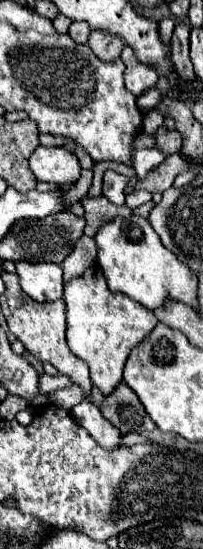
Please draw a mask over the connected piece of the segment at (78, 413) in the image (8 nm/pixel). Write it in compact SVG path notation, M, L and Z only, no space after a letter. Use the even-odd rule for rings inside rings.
M83 401L83 403L75 405L75 407L71 409L71 413L73 413L73 417L95 437L95 441L97 441L101 447L105 447L105 449L115 449L115 447L121 445L123 433L121 433L111 421L107 421L95 405Z

